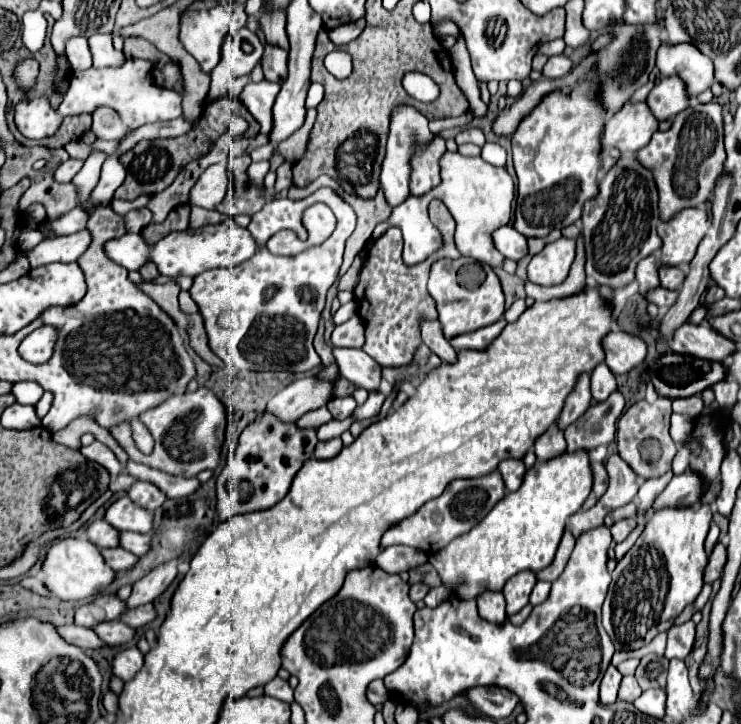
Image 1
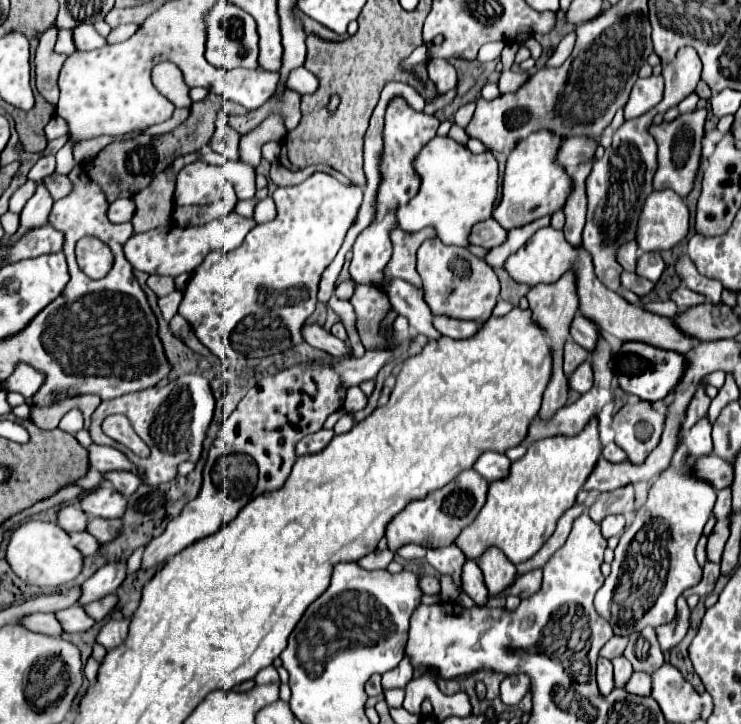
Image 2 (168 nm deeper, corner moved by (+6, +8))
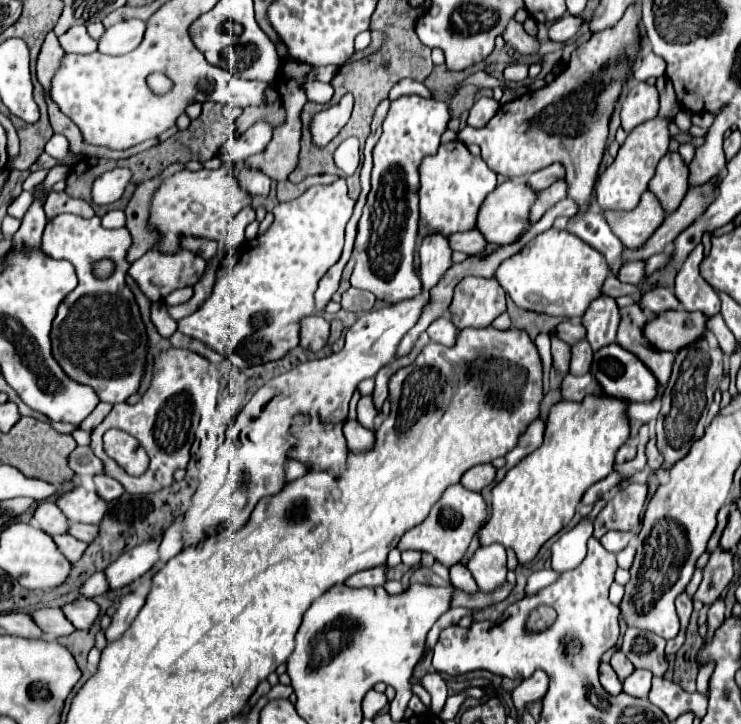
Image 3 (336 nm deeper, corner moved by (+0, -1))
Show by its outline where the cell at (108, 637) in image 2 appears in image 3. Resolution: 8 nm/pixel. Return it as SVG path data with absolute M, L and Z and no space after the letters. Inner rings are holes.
M130 593L130 595L124 595L124 597L120 599L118 611L116 611L116 615L112 617L112 625L104 631L108 643L118 641L118 639L124 635L124 631L132 625L134 617L136 617L138 611L142 609L144 601L146 601L146 597L144 597L144 595L138 595L138 593Z

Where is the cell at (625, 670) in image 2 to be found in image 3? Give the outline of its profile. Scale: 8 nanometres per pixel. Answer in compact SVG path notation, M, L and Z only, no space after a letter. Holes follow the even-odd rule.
M622 651L614 653L614 657L610 659L610 665L612 665L612 669L616 671L616 675L618 675L620 681L624 681L624 679L634 671L634 665L626 659L626 655L622 655Z

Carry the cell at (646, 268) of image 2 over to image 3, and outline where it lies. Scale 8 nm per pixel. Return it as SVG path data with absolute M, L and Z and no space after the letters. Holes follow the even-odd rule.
M628 261L622 271L618 273L618 279L624 283L634 283L634 285L642 285L646 281L646 261Z

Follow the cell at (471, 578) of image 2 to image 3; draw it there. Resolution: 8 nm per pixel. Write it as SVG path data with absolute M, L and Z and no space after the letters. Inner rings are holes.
M452 565L450 567L450 579L452 579L452 585L466 591L466 593L476 593L480 587L478 583L472 579L470 571L462 565Z

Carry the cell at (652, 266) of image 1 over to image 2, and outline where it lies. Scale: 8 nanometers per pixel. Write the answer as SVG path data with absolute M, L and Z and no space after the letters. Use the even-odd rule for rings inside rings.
M626 242L624 246L620 246L620 250L616 250L616 260L620 262L620 266L626 270L626 272L634 272L636 268L636 242Z

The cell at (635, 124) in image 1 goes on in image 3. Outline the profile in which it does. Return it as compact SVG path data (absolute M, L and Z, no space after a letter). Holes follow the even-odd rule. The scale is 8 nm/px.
M552 163L552 165L548 165L548 167L544 167L544 169L536 171L536 173L532 173L528 177L528 185L534 187L536 191L542 191L542 189L548 189L552 183L556 183L556 181L560 181L564 177L566 177L564 165Z

